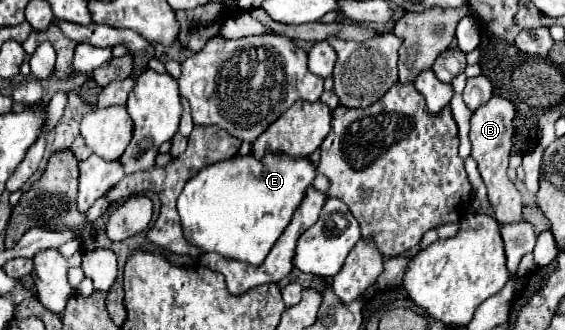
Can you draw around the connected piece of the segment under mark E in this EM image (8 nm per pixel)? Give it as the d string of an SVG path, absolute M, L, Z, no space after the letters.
M252 154L234 156L230 160L206 166L186 182L178 198L178 214L182 220L184 236L204 252L218 252L230 260L240 260L258 266L262 264L266 252L270 252L278 236L284 232L286 224L290 224L292 214L300 206L306 188L312 184L314 176L316 168L310 164L308 158L290 158L278 154L268 154L262 160L256 160Z

